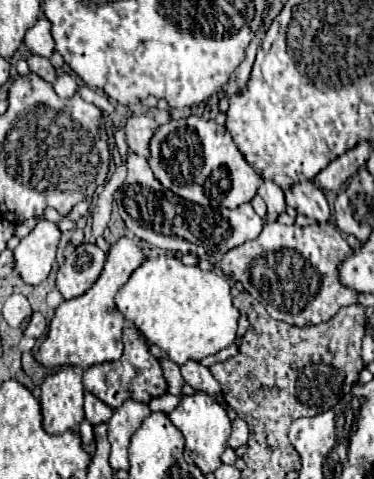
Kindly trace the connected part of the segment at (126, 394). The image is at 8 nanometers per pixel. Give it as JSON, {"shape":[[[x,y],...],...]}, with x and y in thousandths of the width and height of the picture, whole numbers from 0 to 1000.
{"shape":[[[337,676],[337,685],[332,685],[326,747],[310,756],[278,756],[278,760],[257,760],[257,764],[235,768],[219,785],[219,797],[225,797],[230,818],[251,823],[294,852],[321,852],[326,839],[337,839],[337,835],[369,835],[380,843],[401,843],[406,831],[422,831],[449,818],[449,802],[439,793],[428,756],[396,735],[390,714],[380,710],[374,693],[353,676]]]}

